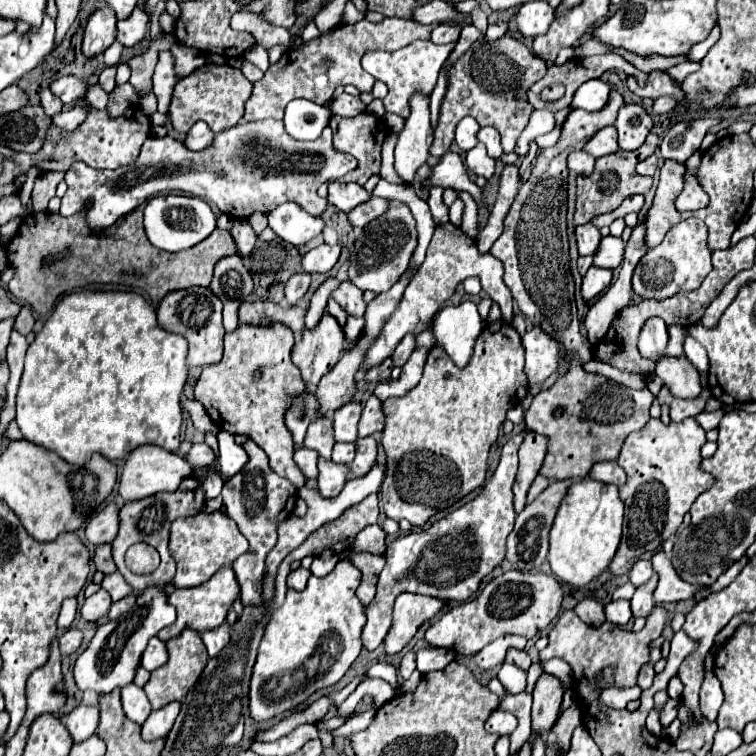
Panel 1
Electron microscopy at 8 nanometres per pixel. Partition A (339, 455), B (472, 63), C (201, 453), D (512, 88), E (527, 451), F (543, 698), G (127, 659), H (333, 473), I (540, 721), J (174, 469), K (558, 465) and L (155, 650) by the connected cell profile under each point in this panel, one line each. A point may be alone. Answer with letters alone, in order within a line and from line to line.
A
B D
C
E
F I
G
H
J
K
L

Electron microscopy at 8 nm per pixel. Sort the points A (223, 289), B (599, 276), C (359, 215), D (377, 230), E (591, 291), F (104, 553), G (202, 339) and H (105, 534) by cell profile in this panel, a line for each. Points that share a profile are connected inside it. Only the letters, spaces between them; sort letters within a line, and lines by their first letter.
A
B E
C
D
F
G
H

